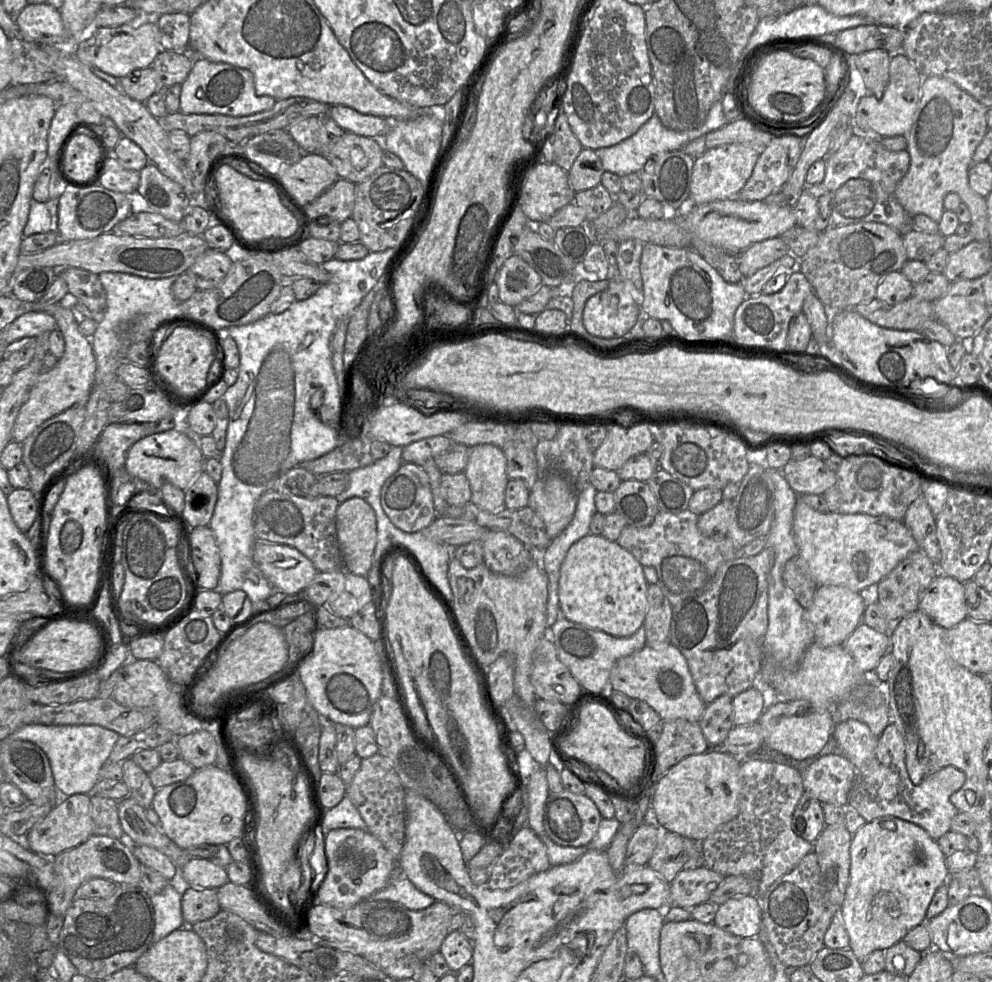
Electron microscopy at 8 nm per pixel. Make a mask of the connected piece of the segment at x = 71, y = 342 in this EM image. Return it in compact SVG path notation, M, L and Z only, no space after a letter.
M56 302L39 311L50 314L56 320L57 328L64 337L65 351L54 368L49 371L43 371L38 376L37 382L32 387L27 400L18 413L12 430L12 441L21 444L37 427L50 418L74 405L86 406L97 370L97 362L91 340L80 332L72 310L63 306L60 302Z

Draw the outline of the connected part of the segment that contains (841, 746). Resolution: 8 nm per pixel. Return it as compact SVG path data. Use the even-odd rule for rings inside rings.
M856 719L836 724L832 733L836 749L852 763L855 769L875 757L878 738L865 723Z

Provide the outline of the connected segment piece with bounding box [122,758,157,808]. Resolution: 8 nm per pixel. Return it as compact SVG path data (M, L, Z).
M132 758L122 763L124 779L130 795L139 805L150 808L157 789L151 783L149 774L138 766Z

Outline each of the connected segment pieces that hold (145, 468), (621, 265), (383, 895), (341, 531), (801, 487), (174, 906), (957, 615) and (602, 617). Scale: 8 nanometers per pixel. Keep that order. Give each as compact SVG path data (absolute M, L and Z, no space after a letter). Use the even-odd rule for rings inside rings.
M173 428L149 435L133 444L126 456L125 469L130 476L145 481L157 489L165 483L171 483L182 490L187 490L204 471L205 460L199 445Z
M628 239L618 243L617 267L621 276L630 280L634 286L643 291L640 272L640 259L644 244L637 239Z
M395 872L384 888L376 891L367 899L397 902L411 910L425 909L437 901L419 890L400 872Z
M360 497L349 498L339 504L335 523L343 568L366 577L372 566L377 538L373 508Z
M814 456L804 460L791 459L782 469L782 473L790 487L798 495L816 494L823 495L826 490L836 486L836 472L830 470L825 461Z
M170 883L161 892L151 896L154 909L153 943L185 927L181 900L182 896Z
M939 572L922 593L919 610L940 627L953 628L968 618L965 584Z
M588 534L568 550L560 567L558 597L565 619L611 636L632 636L644 625L648 610L648 583L643 566L616 541Z

